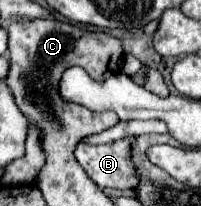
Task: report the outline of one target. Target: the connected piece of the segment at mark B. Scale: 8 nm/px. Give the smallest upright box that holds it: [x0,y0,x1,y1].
[76,136,140,190]

